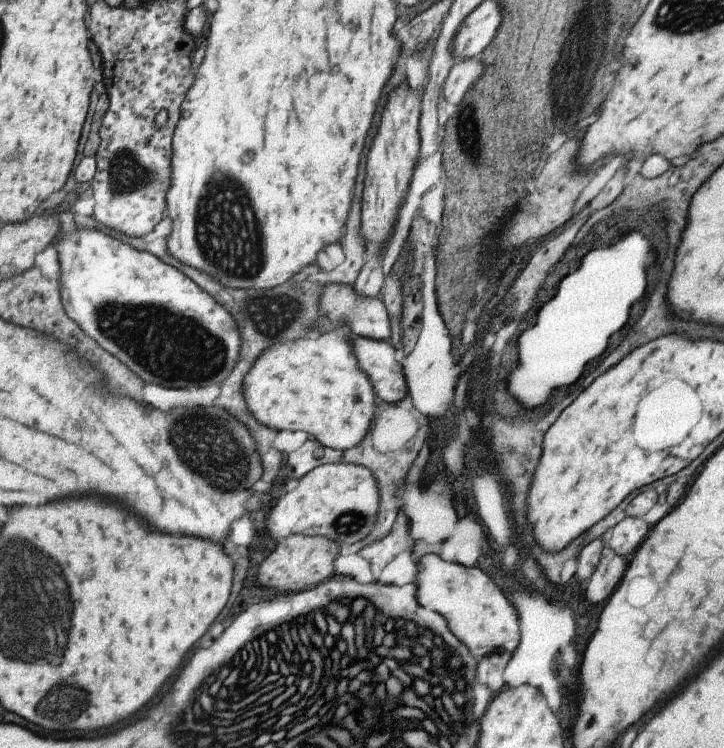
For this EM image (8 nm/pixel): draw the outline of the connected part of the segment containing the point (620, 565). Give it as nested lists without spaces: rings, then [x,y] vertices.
[[[609,544],[603,546],[601,559],[588,580],[585,595],[599,609],[616,590],[626,569],[624,557],[616,554]]]

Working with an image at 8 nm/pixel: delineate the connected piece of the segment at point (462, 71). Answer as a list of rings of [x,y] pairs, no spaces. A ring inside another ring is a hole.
[[[485,53],[454,63],[443,84],[444,98],[447,102],[458,104],[464,98],[468,88],[476,82],[486,68],[482,62],[483,57]]]

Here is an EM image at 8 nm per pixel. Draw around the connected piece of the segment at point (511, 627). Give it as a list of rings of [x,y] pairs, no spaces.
[[[426,554],[418,560],[418,602],[428,608],[444,608],[446,594],[446,620],[450,630],[468,646],[468,650],[482,658],[492,652],[512,652],[520,640],[519,616],[517,610],[510,606],[503,590],[482,569],[468,567],[455,562],[444,562],[438,554]]]

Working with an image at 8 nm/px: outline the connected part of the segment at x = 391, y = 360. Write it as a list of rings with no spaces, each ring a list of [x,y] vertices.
[[[350,332],[351,347],[357,365],[367,374],[377,399],[382,404],[398,403],[407,392],[403,366],[394,358],[395,348],[381,341]]]

